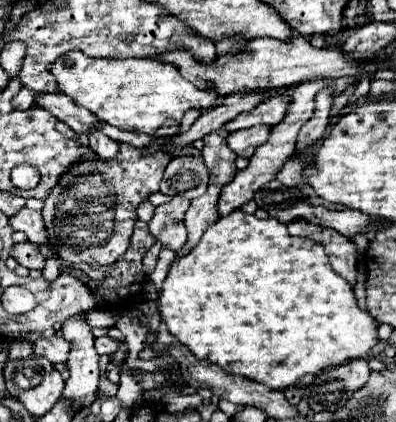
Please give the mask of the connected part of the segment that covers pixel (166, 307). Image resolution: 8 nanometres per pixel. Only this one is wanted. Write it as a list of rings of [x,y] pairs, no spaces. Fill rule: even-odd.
[[[240,209],[232,211],[226,217],[220,217],[216,221],[216,225],[208,227],[208,231],[200,239],[200,243],[188,253],[188,257],[180,257],[172,263],[168,277],[164,281],[164,287],[160,291],[160,315],[162,315],[162,321],[168,325],[170,333],[182,345],[186,345],[198,359],[212,359],[212,363],[218,363],[226,371],[232,371],[236,375],[248,377],[258,383],[264,383],[272,389],[286,389],[288,385],[298,383],[298,379],[302,379],[304,375],[318,375],[326,367],[336,367],[336,365],[348,363],[352,359],[362,359],[380,341],[378,339],[378,321],[372,317],[370,311],[360,309],[356,295],[354,295],[354,287],[330,267],[328,255],[324,253],[324,247],[320,243],[316,243],[308,237],[290,237],[286,225],[280,223],[278,219],[256,219],[254,215],[248,215]]]

